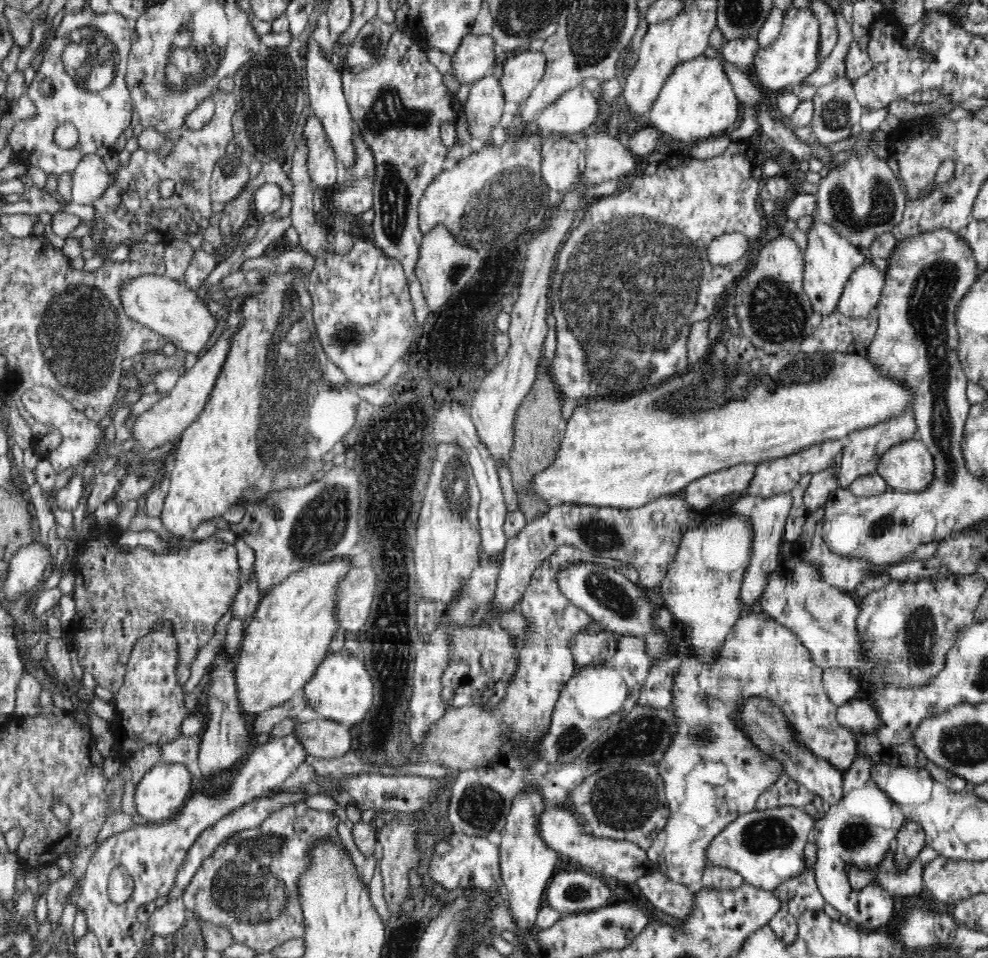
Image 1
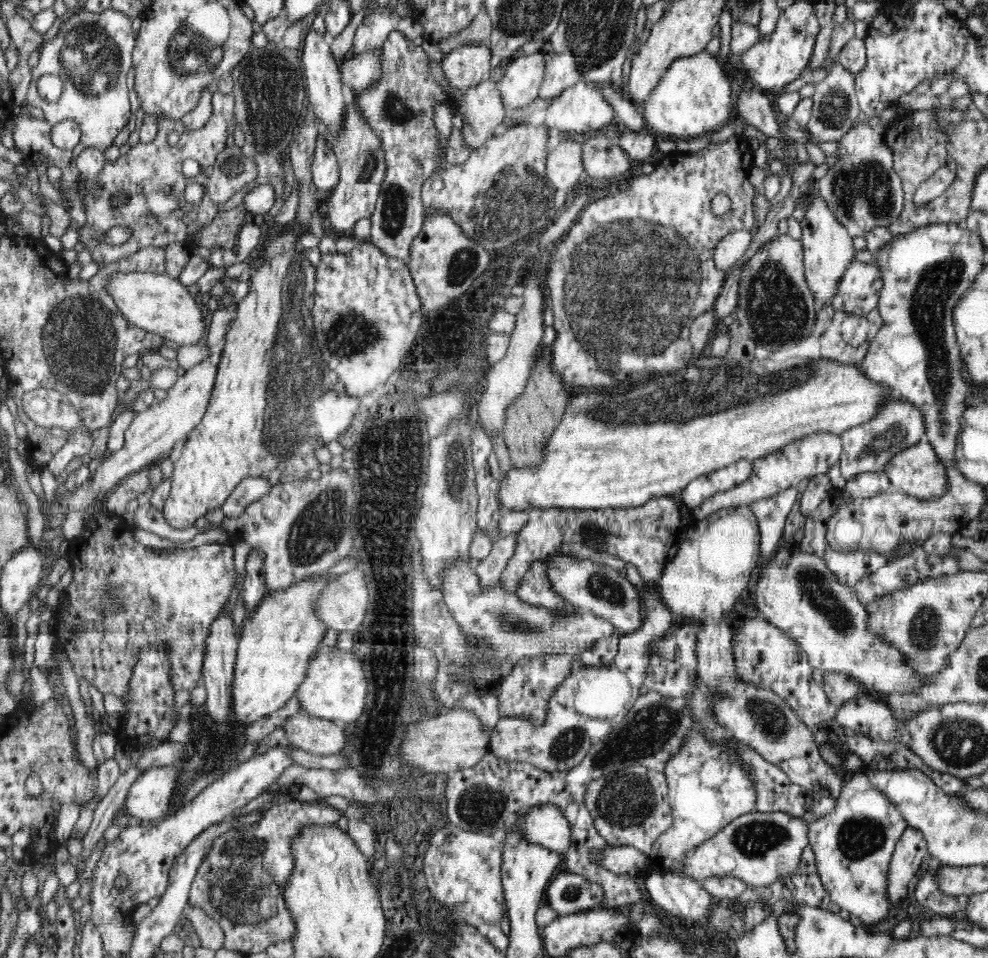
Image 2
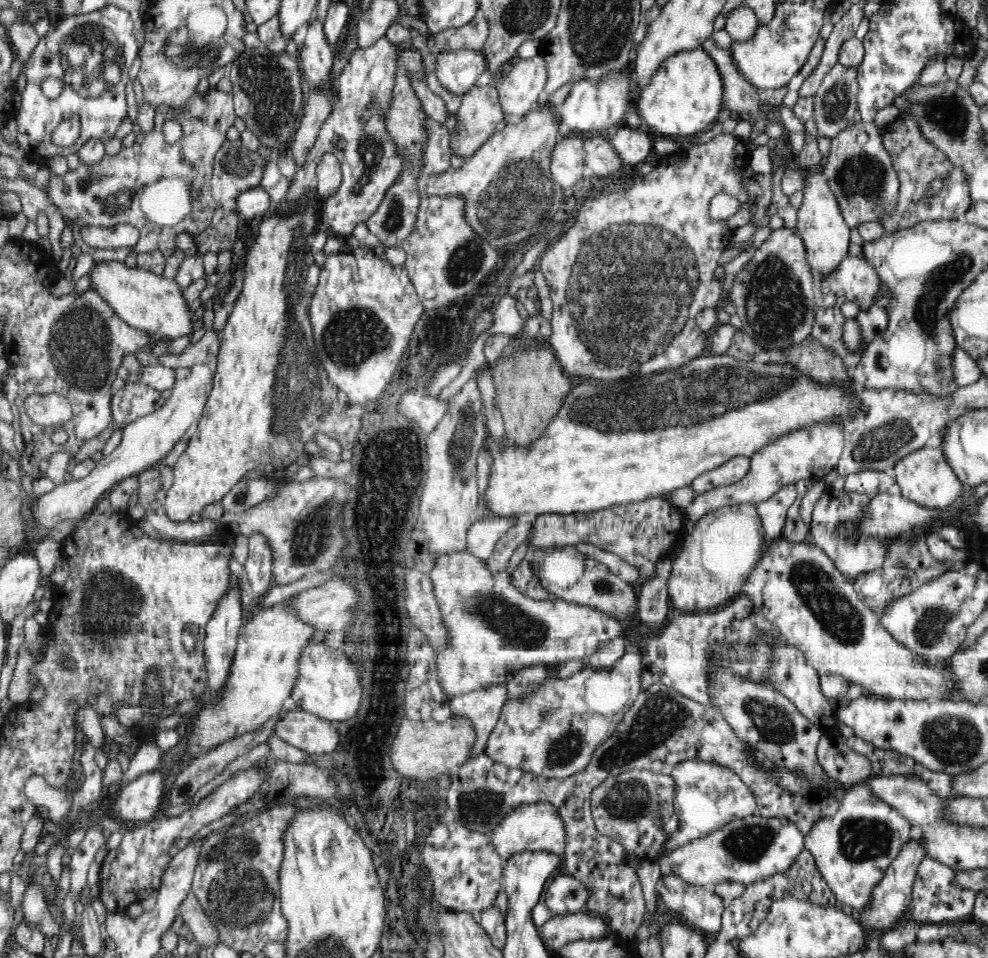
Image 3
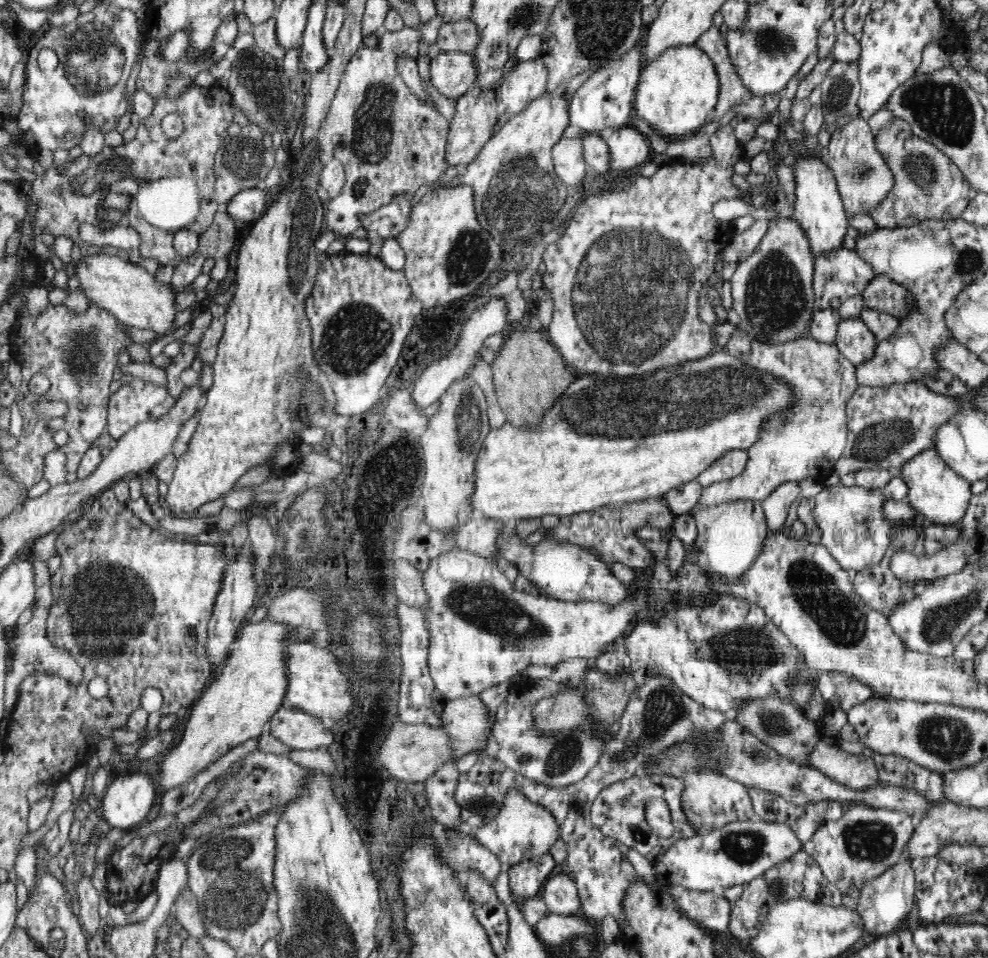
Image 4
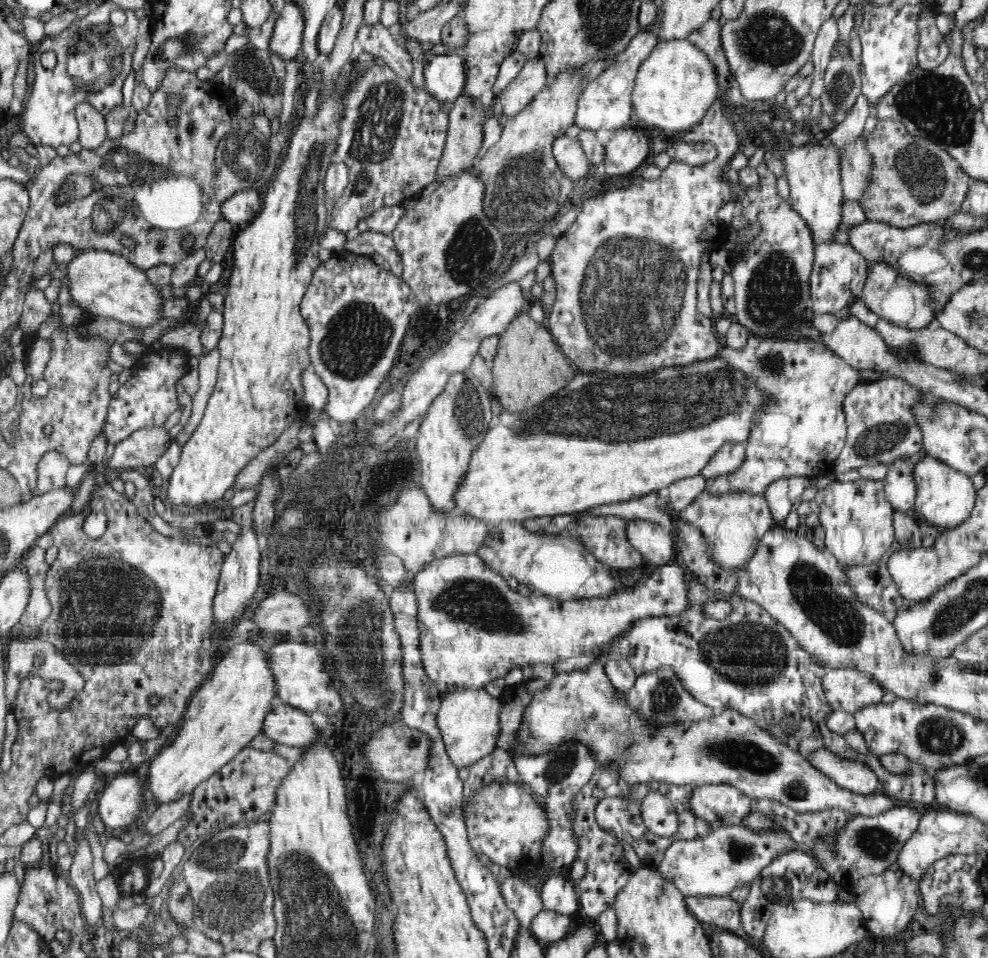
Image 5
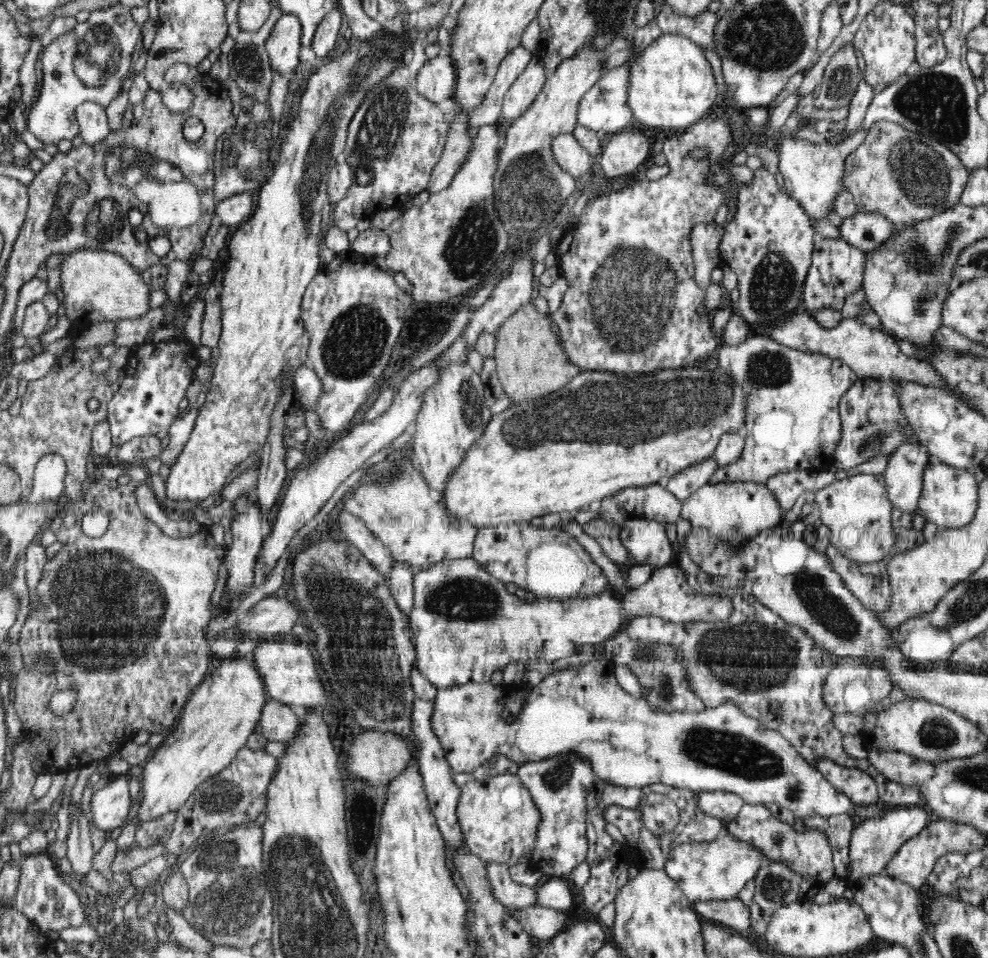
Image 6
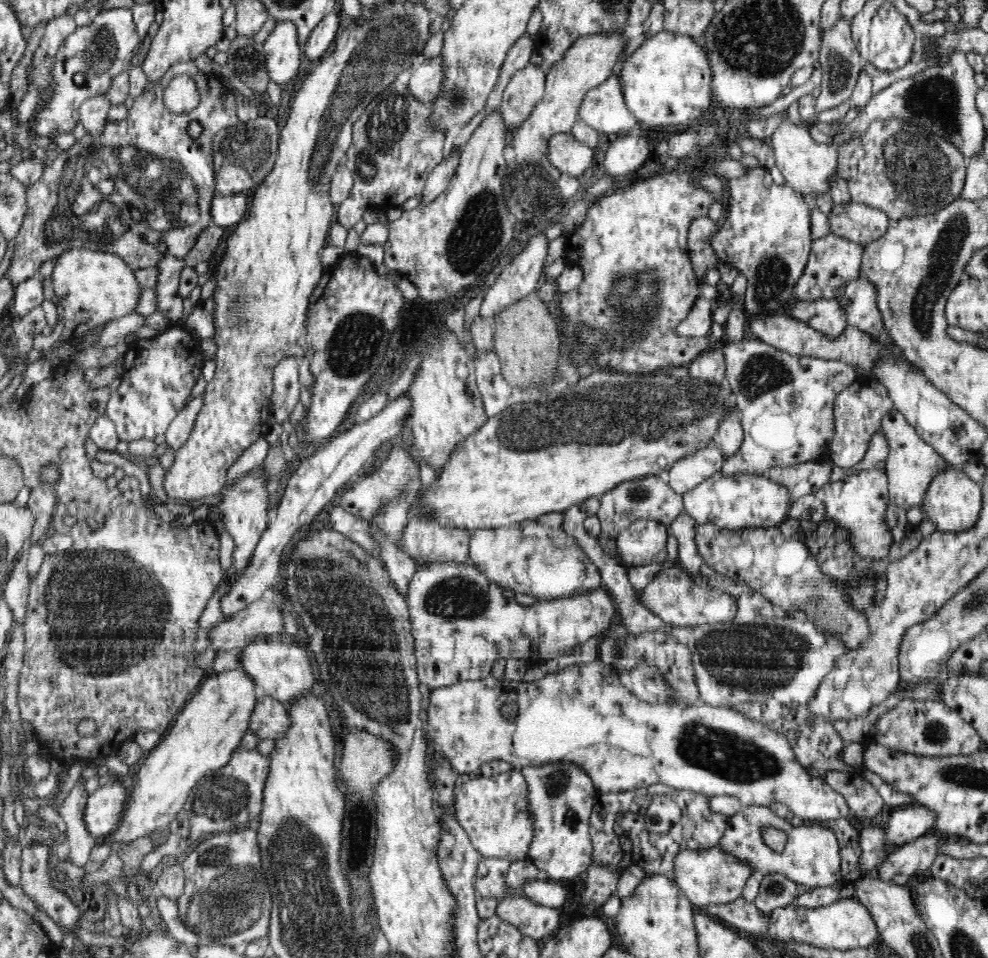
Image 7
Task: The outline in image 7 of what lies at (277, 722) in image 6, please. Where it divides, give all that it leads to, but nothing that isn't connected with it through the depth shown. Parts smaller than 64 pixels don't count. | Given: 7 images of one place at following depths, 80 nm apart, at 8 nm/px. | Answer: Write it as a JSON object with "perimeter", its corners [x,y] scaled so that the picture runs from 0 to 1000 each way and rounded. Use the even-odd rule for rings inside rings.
{"perimeter":[[[262,723],[250,751],[251,760],[264,771],[278,772],[293,757],[289,738],[282,731]]]}

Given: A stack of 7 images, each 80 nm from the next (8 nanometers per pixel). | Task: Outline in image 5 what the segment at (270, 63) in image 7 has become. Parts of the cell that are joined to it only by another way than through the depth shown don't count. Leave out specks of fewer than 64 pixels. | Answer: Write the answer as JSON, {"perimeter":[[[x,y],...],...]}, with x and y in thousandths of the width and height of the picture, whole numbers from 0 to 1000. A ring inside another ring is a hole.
{"perimeter":[[[289,4],[279,20],[272,46],[275,54],[283,58],[288,67],[299,63],[305,50],[307,29],[304,27],[308,27],[308,22],[302,5]]]}

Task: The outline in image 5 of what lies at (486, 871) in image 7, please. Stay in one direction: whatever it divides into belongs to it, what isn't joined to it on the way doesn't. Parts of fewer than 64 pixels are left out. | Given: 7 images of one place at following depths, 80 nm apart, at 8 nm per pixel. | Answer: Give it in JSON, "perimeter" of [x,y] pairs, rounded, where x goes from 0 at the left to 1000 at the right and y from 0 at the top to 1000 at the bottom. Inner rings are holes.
{"perimeter":[[[512,915],[505,926],[509,941],[524,958],[528,968],[534,969],[537,960],[547,951],[552,950],[545,929],[528,918]]]}

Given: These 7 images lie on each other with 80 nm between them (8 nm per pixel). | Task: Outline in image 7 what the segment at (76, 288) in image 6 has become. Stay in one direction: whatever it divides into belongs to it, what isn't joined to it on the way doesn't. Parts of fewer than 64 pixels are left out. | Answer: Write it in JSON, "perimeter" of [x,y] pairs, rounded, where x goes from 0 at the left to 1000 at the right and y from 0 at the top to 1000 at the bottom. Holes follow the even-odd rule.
{"perimeter":[[[75,258],[68,261],[63,267],[56,270],[54,285],[52,286],[53,295],[55,295],[56,309],[61,313],[65,323],[65,347],[59,355],[69,355],[79,351],[85,351],[89,344],[93,344],[106,337],[123,330],[129,330],[137,326],[142,313],[143,301],[138,292],[136,283],[130,278],[130,275],[119,266],[108,264],[103,261],[93,262],[87,259]]]}

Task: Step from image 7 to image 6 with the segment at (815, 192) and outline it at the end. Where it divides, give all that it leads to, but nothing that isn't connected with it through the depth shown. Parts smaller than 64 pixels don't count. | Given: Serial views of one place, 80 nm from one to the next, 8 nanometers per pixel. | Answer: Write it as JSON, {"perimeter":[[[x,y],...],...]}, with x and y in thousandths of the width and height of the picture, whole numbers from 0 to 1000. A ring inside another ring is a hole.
{"perimeter":[[[879,134],[866,137],[848,150],[839,147],[840,154],[826,154],[826,150],[813,145],[791,143],[791,150],[787,154],[787,173],[795,188],[796,199],[811,212],[811,216],[823,233],[824,230],[836,228],[838,221],[844,219],[846,203],[854,195],[852,192],[854,167],[861,158],[874,148],[877,140]]]}

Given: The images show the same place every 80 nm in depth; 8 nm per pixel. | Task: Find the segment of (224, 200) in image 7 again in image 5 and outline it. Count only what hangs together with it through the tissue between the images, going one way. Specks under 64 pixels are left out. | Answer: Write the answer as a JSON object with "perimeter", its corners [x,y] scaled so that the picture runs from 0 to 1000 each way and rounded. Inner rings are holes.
{"perimeter":[[[260,197],[241,199],[237,205],[224,212],[224,228],[229,229],[234,234],[253,232],[253,229],[256,229],[261,223],[262,217],[265,215],[265,207],[261,206],[262,201],[263,199]]]}

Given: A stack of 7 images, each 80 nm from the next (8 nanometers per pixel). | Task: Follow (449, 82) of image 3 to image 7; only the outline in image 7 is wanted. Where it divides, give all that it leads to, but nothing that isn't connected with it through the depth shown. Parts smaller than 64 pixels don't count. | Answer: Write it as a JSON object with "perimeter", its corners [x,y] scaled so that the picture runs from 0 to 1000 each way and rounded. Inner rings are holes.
{"perimeter":[[[445,59],[435,61],[425,65],[415,73],[411,90],[423,105],[435,108],[444,98],[447,77]]]}

